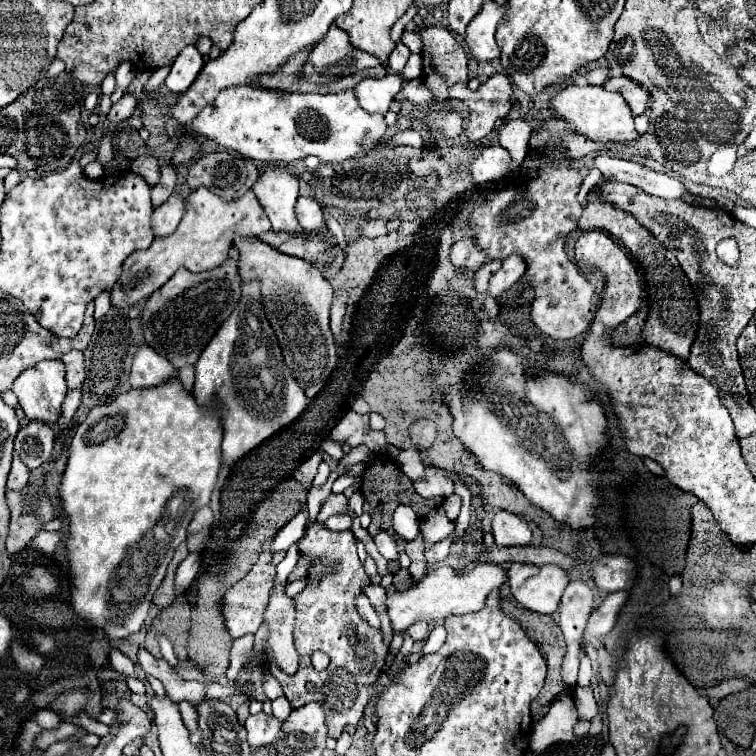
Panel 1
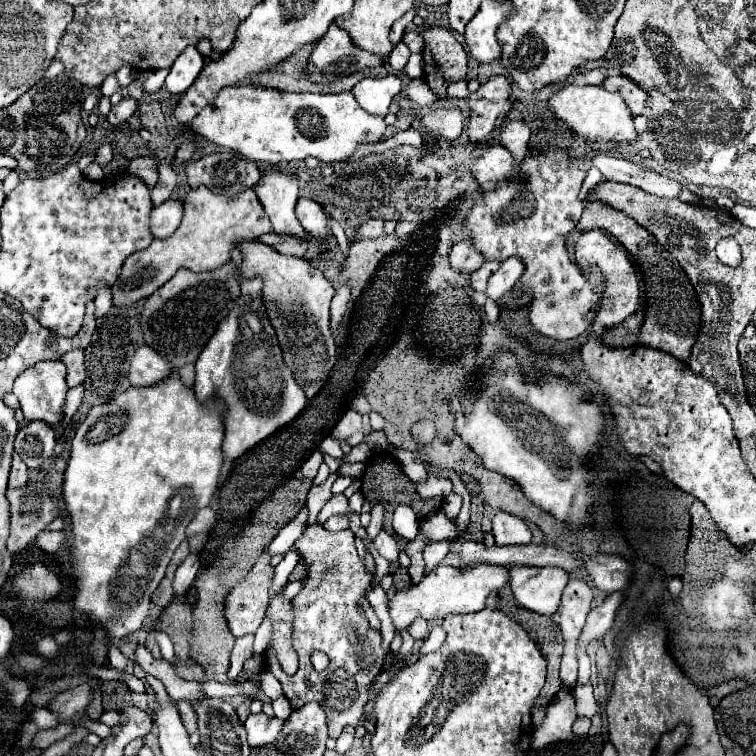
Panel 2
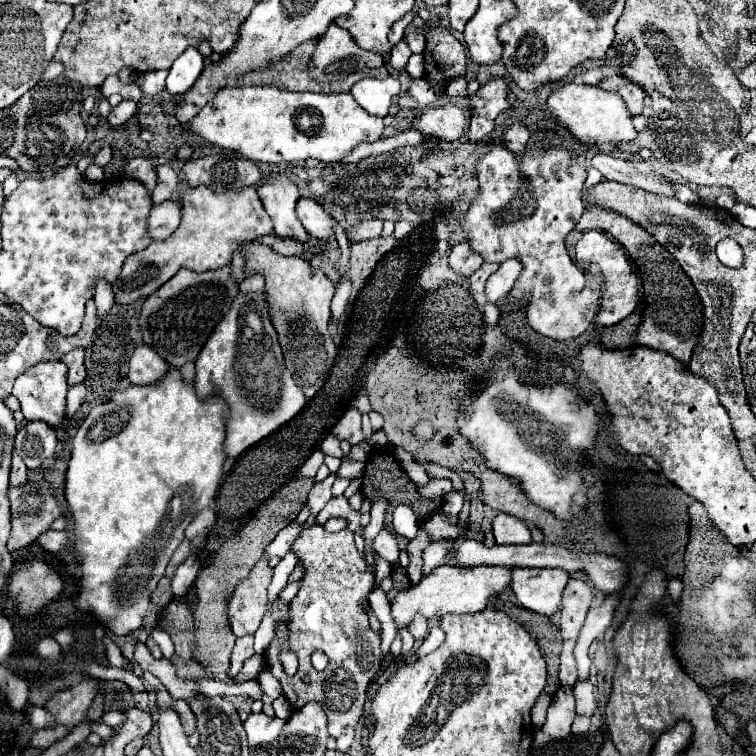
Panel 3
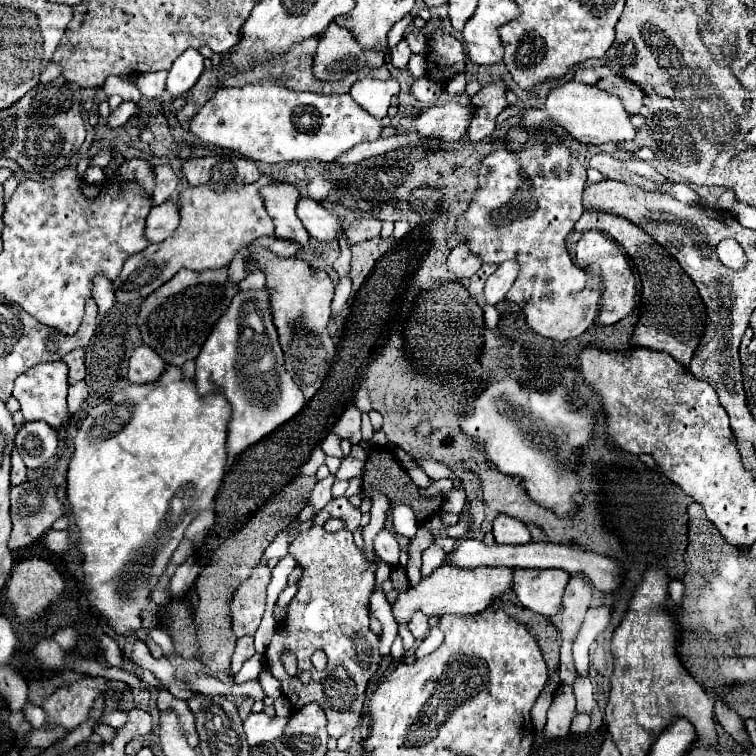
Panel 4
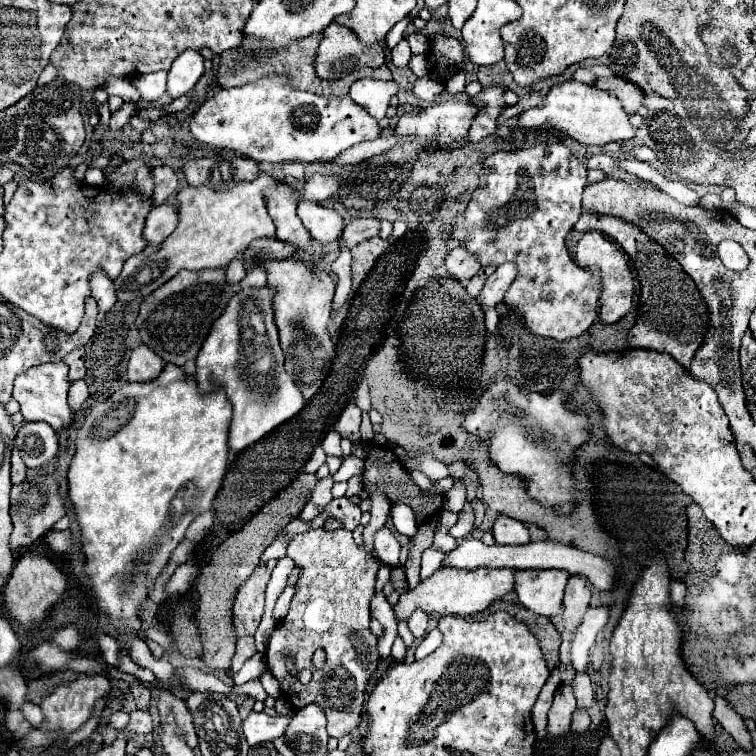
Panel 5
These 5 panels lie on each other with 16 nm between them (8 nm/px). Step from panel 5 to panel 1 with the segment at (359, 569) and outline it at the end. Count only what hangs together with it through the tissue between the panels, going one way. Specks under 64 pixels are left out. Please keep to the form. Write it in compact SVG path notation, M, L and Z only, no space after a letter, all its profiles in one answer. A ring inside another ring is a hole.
M314 522L314 524L310 524L306 528L304 536L296 542L296 546L298 546L300 554L304 554L308 560L314 560L314 564L310 566L310 572L308 572L308 578L310 578L308 586L294 598L294 604L296 604L294 648L300 654L300 668L290 678L274 662L270 664L270 670L274 670L272 676L282 684L284 696L288 698L292 708L304 706L306 702L318 702L322 706L322 710L326 712L328 736L338 738L344 732L344 728L356 726L360 722L360 718L364 714L364 704L368 704L368 700L372 696L372 690L374 690L374 684L376 684L378 676L382 674L388 650L382 646L382 632L380 630L372 630L368 626L368 622L362 616L358 616L358 608L354 606L354 600L360 594L364 594L364 588L370 584L370 576L364 572L364 564L358 558L358 552L354 548L354 534L350 530L330 532L320 522ZM326 564L336 564L336 570L330 572L330 574L322 574ZM314 650L322 650L322 652L326 652L330 656L330 666L324 672L316 672L312 668L312 664L310 664L310 656L312 656ZM306 682L314 684L312 692L306 688Z

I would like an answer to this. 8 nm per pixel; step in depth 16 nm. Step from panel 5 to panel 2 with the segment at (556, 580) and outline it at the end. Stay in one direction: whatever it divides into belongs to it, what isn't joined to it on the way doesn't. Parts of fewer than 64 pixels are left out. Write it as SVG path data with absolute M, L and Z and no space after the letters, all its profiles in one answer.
M510 568L510 588L516 600L538 614L552 616L560 608L568 572L560 568Z

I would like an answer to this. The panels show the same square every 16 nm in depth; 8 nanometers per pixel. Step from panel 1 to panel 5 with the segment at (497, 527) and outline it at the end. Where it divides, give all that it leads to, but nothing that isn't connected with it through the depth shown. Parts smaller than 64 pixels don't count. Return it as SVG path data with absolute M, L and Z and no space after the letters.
M498 516L498 520L494 522L494 540L496 544L528 544L530 542L530 534L528 534L528 526L520 520L508 518L508 516Z

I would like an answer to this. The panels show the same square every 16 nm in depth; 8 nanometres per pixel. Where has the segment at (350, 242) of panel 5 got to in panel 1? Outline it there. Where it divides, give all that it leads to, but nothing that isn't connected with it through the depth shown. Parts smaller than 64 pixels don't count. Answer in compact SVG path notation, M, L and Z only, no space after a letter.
M368 220L362 230L360 230L360 236L362 238L376 238L376 236L382 236L386 234L386 220Z

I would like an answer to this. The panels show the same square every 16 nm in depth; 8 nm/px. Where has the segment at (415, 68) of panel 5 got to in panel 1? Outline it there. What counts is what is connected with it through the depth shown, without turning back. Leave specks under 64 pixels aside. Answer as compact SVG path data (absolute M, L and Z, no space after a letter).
M412 54L410 60L406 62L404 70L402 70L402 76L408 78L408 80L420 78L420 68L422 68L422 64L420 64L420 54Z

